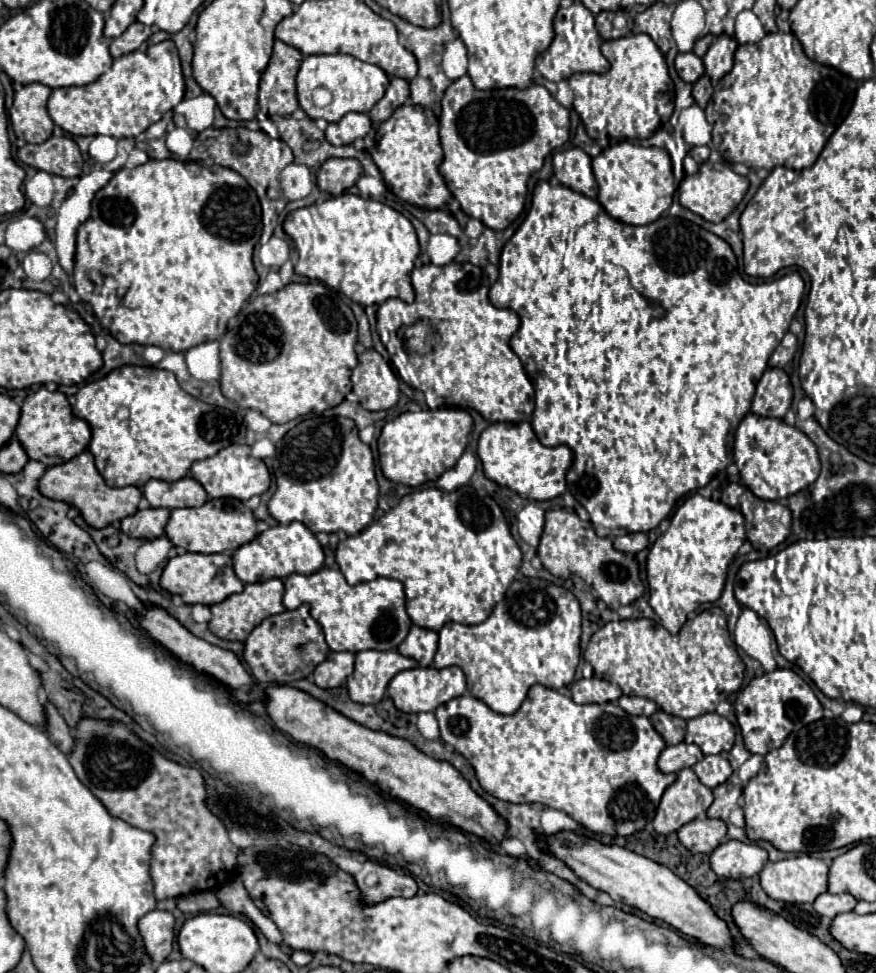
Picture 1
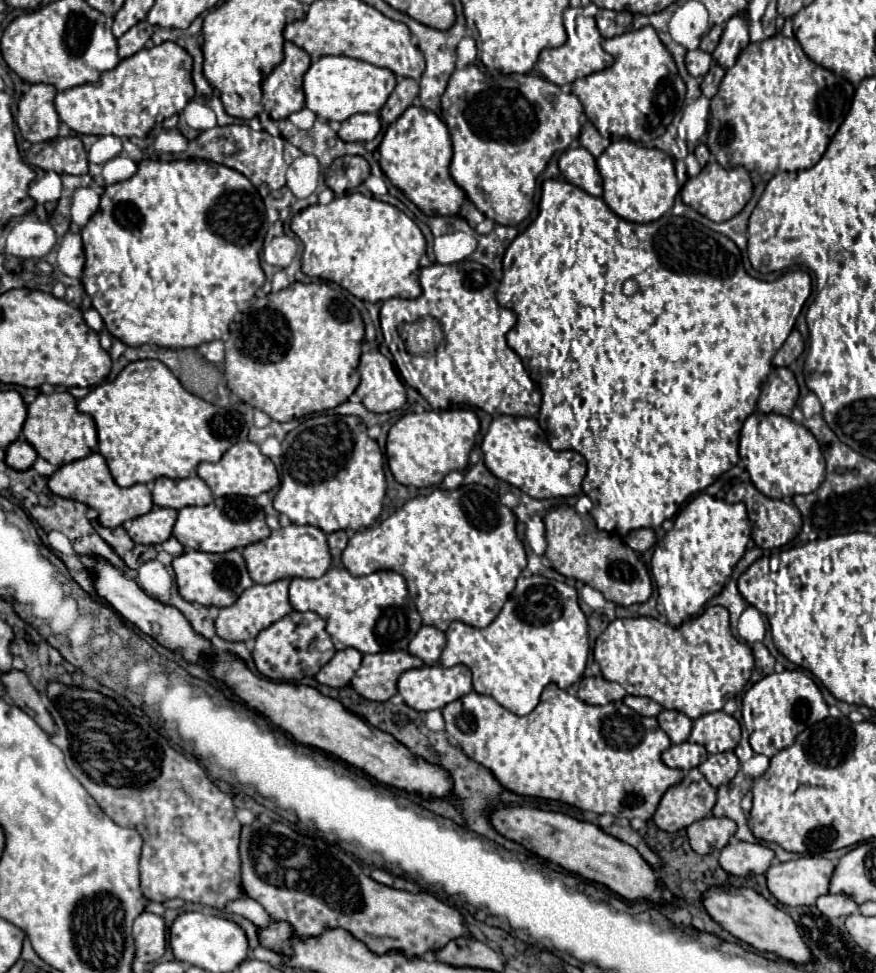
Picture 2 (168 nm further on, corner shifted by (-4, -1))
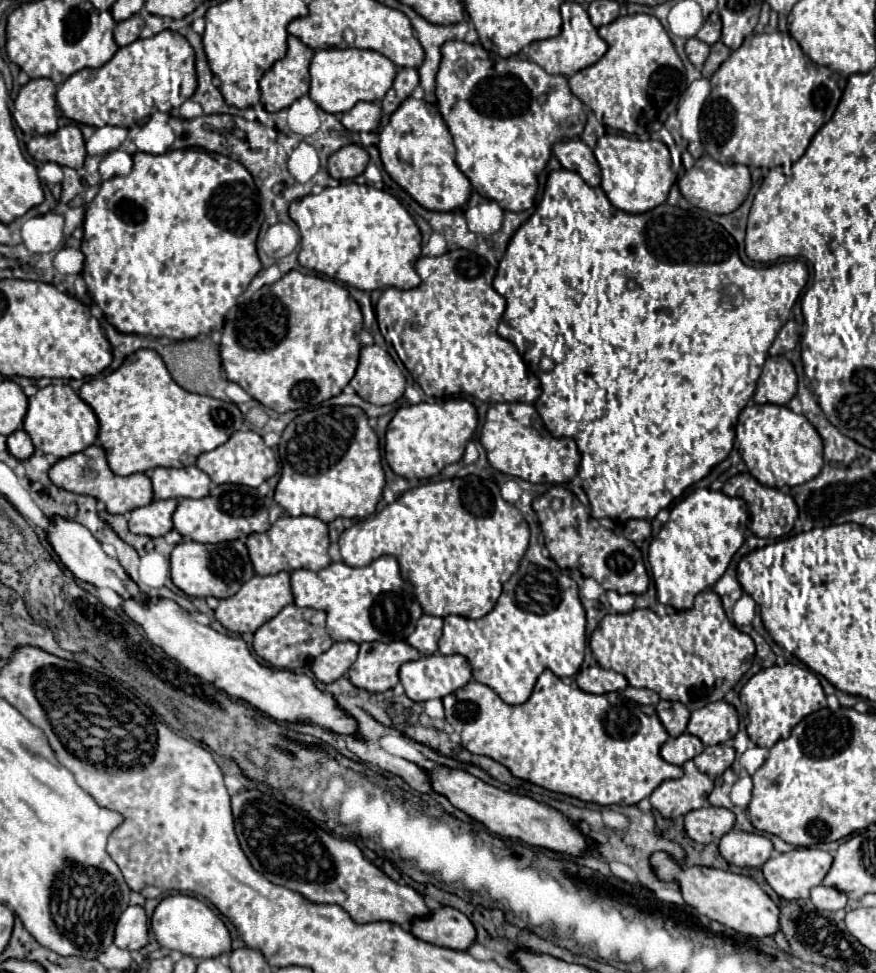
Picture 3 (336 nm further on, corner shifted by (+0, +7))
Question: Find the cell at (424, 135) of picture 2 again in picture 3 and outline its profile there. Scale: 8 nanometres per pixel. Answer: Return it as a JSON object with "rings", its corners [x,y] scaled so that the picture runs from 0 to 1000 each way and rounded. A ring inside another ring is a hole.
{"rings":[[[471,100],[460,104],[435,135],[433,155],[437,172],[446,184],[485,215],[513,219],[535,207],[538,186],[519,168],[517,141],[497,108]]]}

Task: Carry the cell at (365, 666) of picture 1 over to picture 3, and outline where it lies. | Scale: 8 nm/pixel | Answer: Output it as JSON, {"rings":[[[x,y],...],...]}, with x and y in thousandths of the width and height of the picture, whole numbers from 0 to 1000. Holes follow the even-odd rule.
{"rings":[[[462,659],[412,661],[410,675],[401,683],[396,694],[405,706],[437,712],[455,702],[455,686],[478,675],[478,669]]]}

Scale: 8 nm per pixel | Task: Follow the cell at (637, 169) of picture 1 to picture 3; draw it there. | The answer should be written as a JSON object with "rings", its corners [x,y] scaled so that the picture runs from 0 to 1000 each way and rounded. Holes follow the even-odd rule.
{"rings":[[[691,137],[682,145],[679,161],[688,176],[686,194],[693,198],[700,213],[716,219],[736,219],[759,209],[764,194],[771,186],[768,174],[766,174],[766,159],[759,147],[745,145],[745,143],[729,145],[713,139]]]}

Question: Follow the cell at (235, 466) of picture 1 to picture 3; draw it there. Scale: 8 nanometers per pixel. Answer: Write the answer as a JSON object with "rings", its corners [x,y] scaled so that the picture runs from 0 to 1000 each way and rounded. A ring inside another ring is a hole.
{"rings":[[[273,443],[261,449],[259,455],[250,457],[243,464],[232,466],[225,472],[225,480],[234,484],[243,496],[271,496],[271,498],[287,498],[296,501],[300,494],[312,490],[316,486],[316,472],[314,466],[300,455],[298,447],[291,443]]]}

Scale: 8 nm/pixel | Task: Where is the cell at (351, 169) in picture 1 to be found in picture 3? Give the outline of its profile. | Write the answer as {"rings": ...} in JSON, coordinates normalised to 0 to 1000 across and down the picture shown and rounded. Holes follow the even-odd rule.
{"rings":[[[394,149],[376,161],[376,180],[380,184],[403,184],[417,176],[421,159],[412,149]]]}

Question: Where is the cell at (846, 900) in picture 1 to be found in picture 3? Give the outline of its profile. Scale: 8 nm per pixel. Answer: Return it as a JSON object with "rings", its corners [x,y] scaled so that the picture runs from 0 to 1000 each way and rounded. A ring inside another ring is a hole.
{"rings":[[[933,910],[926,914],[926,928],[939,936],[958,936],[967,928],[967,920],[953,912]]]}

